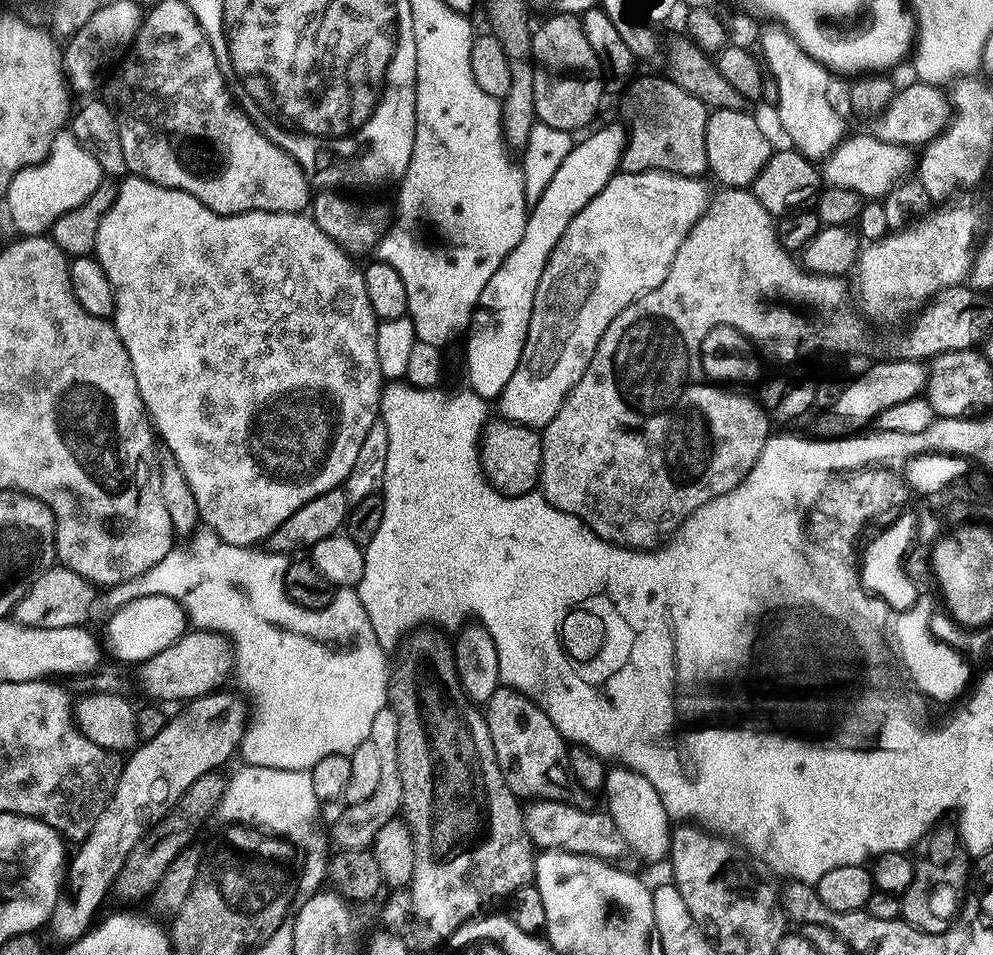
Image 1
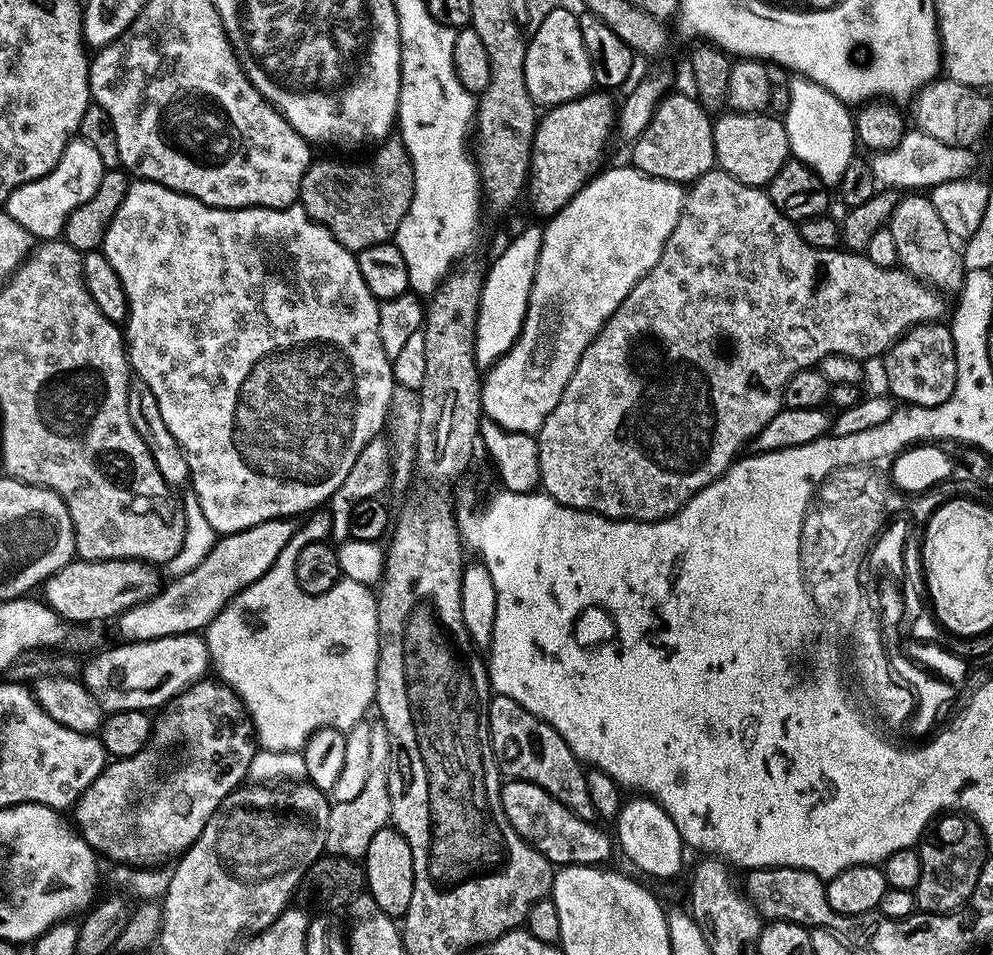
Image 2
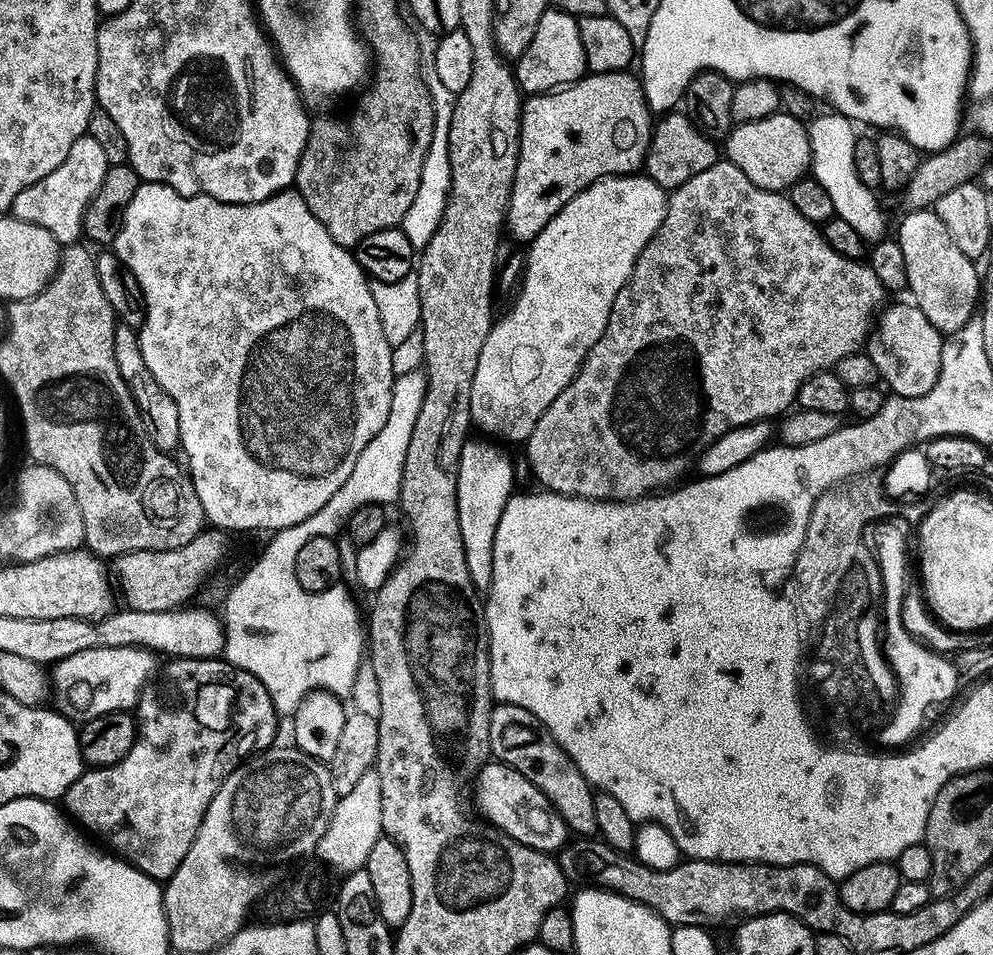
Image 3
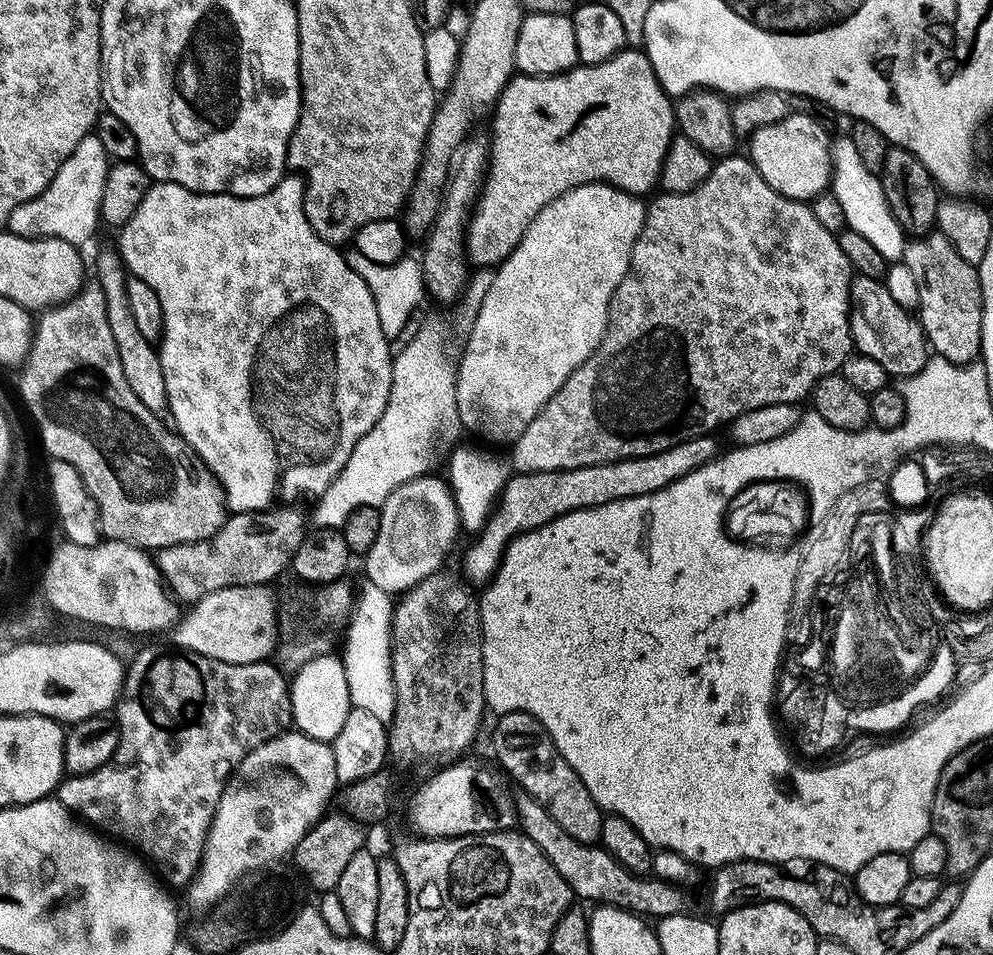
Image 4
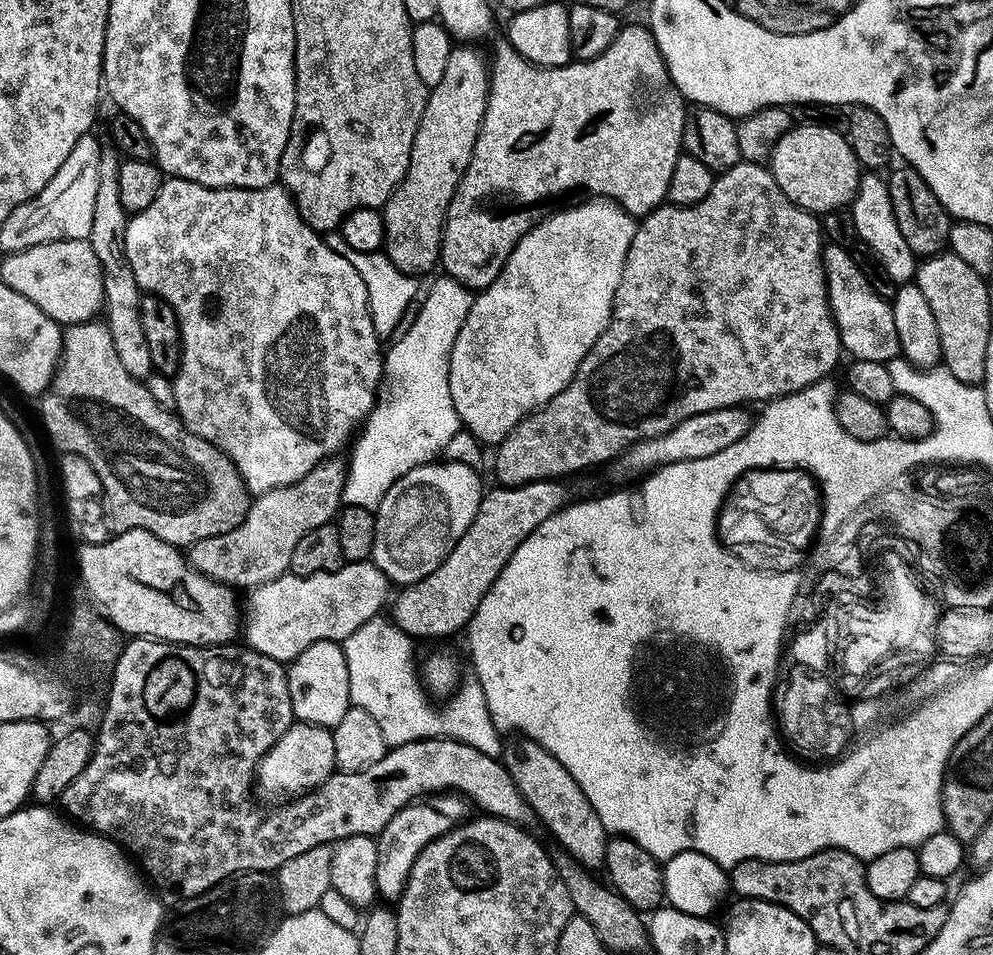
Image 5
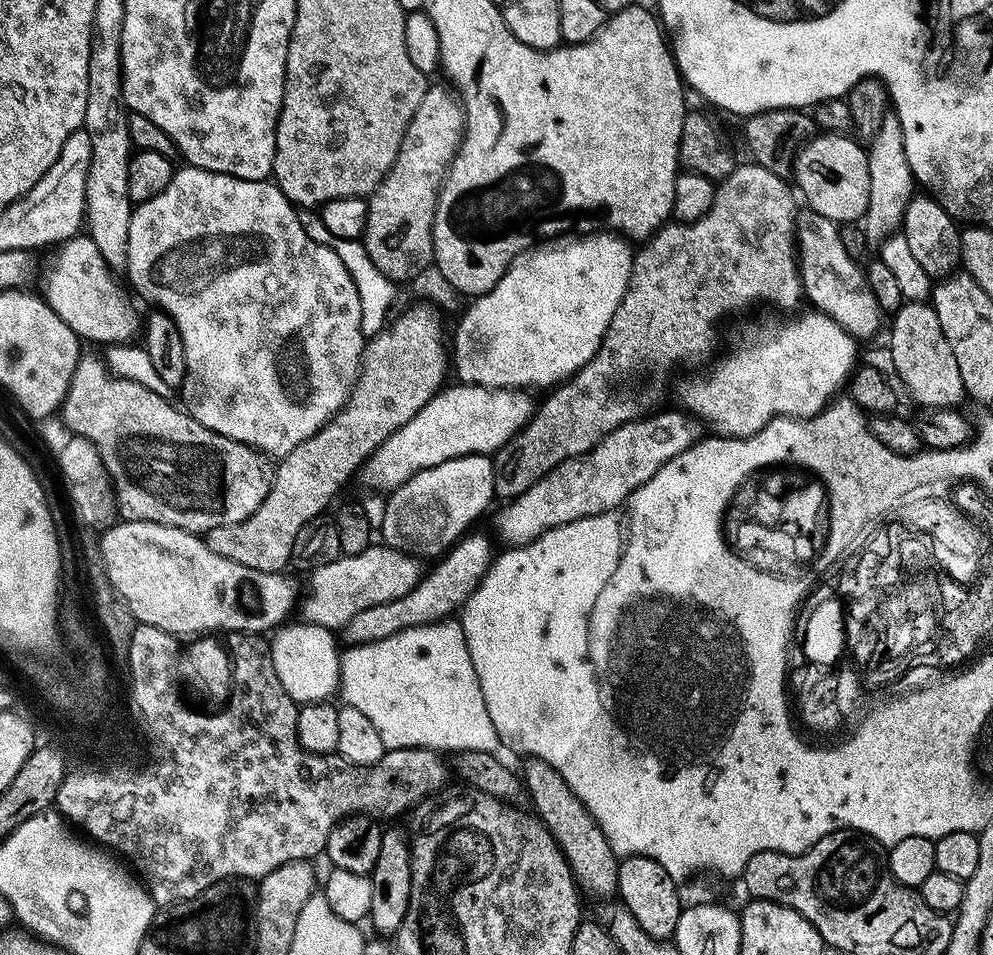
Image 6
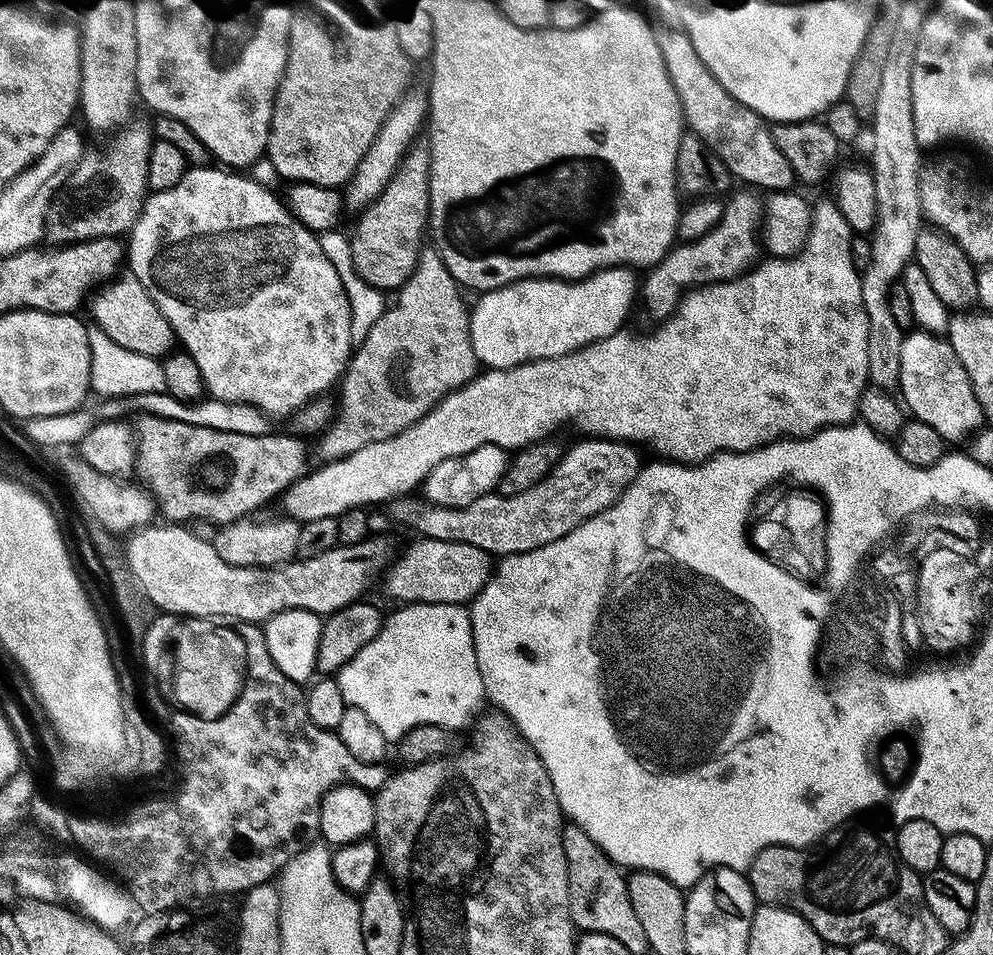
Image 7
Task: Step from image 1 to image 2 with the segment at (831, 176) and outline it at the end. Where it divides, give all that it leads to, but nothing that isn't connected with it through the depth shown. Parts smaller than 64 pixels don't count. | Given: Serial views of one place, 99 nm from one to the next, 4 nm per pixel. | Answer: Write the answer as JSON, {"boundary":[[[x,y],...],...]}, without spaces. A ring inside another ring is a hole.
{"boundary":[[[908,130],[898,146],[888,152],[878,152],[871,157],[870,163],[872,173],[877,185],[883,186],[888,190],[931,190],[937,188],[939,184],[945,184],[951,180],[966,180],[973,175],[972,167],[976,164],[975,151],[972,148],[955,148],[946,142],[938,142],[934,138],[925,135],[919,130]]]}

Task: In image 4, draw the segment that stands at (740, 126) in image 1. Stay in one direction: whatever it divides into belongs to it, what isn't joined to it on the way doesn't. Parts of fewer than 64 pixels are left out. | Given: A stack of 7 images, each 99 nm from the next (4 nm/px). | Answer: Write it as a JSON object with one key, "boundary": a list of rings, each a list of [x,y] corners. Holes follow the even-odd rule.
{"boundary":[[[793,111],[782,122],[774,122],[774,126],[762,126],[747,141],[746,155],[752,161],[753,166],[766,178],[766,186],[774,186],[778,194],[782,194],[791,200],[803,200],[811,202],[816,196],[829,191],[832,183],[832,140],[828,132],[812,116],[804,112]]]}

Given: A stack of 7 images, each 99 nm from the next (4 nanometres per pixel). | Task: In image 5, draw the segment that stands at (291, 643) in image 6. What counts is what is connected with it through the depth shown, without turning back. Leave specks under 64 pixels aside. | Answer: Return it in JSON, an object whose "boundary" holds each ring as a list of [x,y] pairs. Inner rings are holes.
{"boundary":[[[323,640],[306,646],[306,650],[287,665],[286,671],[292,715],[297,721],[331,729],[342,722],[342,714],[346,714],[350,706],[350,678],[344,649],[337,641]]]}

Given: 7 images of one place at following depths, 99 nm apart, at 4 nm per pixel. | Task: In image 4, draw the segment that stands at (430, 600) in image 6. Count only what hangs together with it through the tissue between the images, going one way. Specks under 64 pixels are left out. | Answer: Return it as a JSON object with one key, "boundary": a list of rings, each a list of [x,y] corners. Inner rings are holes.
{"boundary":[[[712,434],[695,436],[693,440],[670,446],[670,450],[649,456],[638,456],[635,460],[619,460],[565,472],[521,472],[509,475],[507,483],[504,484],[504,491],[496,501],[496,507],[492,509],[492,514],[484,524],[483,530],[464,552],[463,579],[472,586],[491,584],[492,577],[504,560],[504,552],[509,544],[517,536],[549,524],[558,516],[577,512],[579,508],[593,508],[606,502],[650,494],[678,482],[678,478],[698,470],[721,455],[722,448],[716,438]]]}

